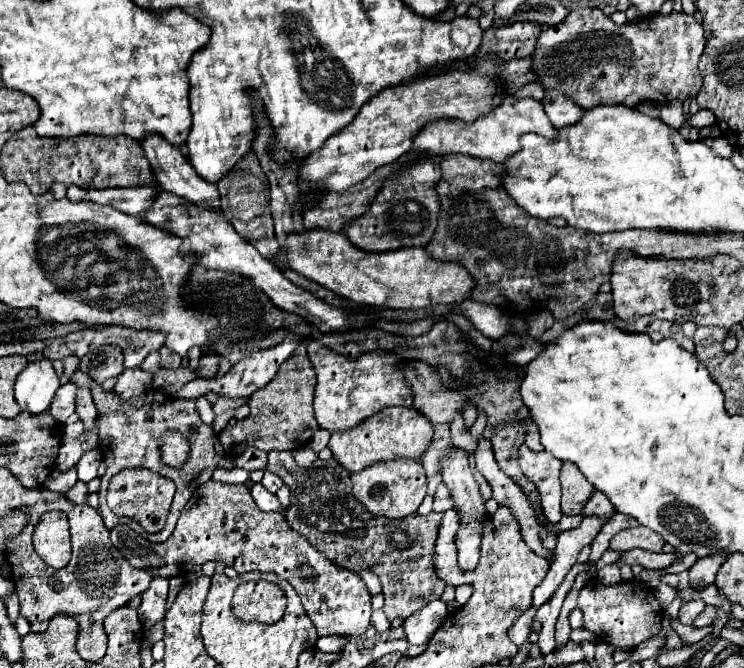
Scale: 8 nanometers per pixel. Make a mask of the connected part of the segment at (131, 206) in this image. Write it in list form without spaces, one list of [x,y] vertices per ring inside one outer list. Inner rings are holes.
[[[68,188],[68,200],[92,200],[96,204],[108,204],[130,216],[142,216],[146,208],[150,208],[154,194],[158,194],[156,188]]]

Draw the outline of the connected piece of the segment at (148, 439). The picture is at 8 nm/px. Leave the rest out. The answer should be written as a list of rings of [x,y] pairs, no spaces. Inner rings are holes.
[[[94,384],[90,388],[90,392],[92,392],[97,408],[100,452],[104,454],[104,464],[106,464],[106,474],[102,476],[102,486],[100,486],[100,494],[98,494],[100,496],[102,520],[104,520],[106,528],[110,528],[110,530],[118,524],[118,516],[114,512],[110,512],[110,508],[106,504],[106,498],[104,498],[110,478],[114,474],[118,474],[120,470],[124,470],[124,468],[148,468],[152,472],[158,472],[164,478],[170,478],[176,484],[176,496],[174,496],[174,502],[172,502],[172,508],[170,508],[164,530],[156,536],[148,536],[150,542],[164,542],[172,534],[172,530],[176,526],[176,520],[180,516],[180,510],[186,506],[190,496],[196,492],[198,486],[208,482],[212,478],[212,472],[218,468],[218,464],[224,456],[218,434],[200,420],[194,400],[182,400],[182,398],[168,396],[165,392],[152,389],[149,393],[140,397],[121,402],[114,394],[114,390],[104,390],[102,384]],[[166,430],[180,430],[190,440],[192,452],[190,452],[190,460],[186,462],[186,468],[182,468],[182,472],[166,468],[166,464],[160,462],[158,436]]]

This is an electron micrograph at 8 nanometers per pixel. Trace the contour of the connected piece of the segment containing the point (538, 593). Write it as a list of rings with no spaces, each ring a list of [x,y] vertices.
[[[586,516],[578,528],[558,534],[558,552],[556,552],[556,558],[550,566],[550,572],[534,588],[534,600],[532,600],[534,608],[540,608],[542,604],[546,604],[550,600],[550,596],[560,586],[560,582],[568,574],[568,570],[576,564],[580,550],[594,540],[594,536],[600,532],[602,526],[604,526],[602,518]]]

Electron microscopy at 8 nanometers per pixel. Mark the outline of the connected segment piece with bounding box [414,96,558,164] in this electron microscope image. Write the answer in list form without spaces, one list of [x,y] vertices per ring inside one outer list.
[[[504,96],[494,110],[480,116],[472,124],[466,124],[462,120],[440,120],[440,122],[428,124],[414,138],[414,148],[424,148],[430,154],[466,154],[480,160],[492,160],[502,164],[506,158],[518,152],[518,140],[522,134],[528,134],[528,132],[540,134],[550,140],[558,138],[558,130],[550,124],[540,102],[530,98],[518,100],[514,96]]]

